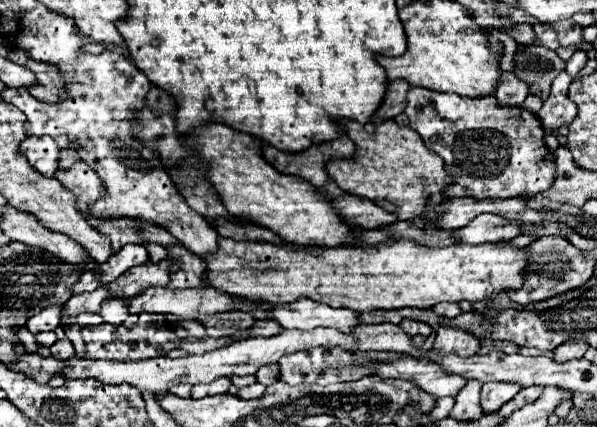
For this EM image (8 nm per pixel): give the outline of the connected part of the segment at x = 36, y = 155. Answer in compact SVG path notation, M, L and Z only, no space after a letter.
M25 137L17 151L19 151L21 155L25 155L27 161L29 161L29 165L31 165L35 171L39 171L41 175L53 175L53 173L57 171L57 167L59 167L59 147L57 147L57 143L53 143L53 139L49 139L49 137Z

